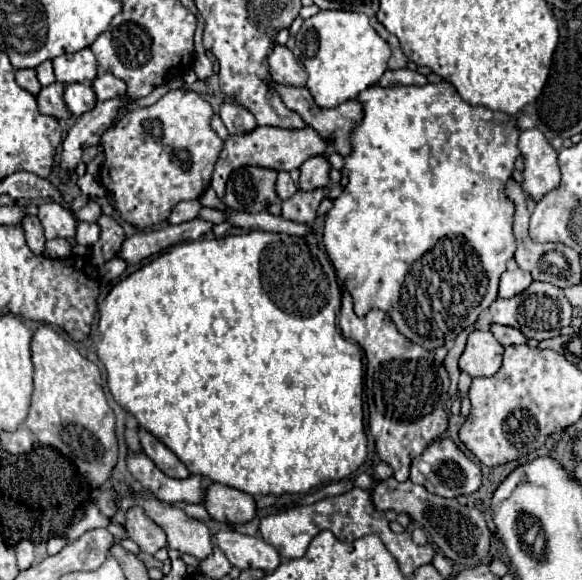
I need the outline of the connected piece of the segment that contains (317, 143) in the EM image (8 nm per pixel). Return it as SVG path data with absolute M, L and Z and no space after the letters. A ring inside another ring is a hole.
M257 126L251 132L245 134L231 134L225 144L223 150L219 154L213 178L211 178L211 186L215 190L217 196L222 199L225 194L225 186L229 174L235 168L241 166L261 166L261 168L271 168L271 170L285 170L291 172L295 168L299 168L307 158L317 156L317 154L325 154L327 150L327 142L313 130L313 128L303 128L303 130L283 130L283 128L273 128L273 126Z

